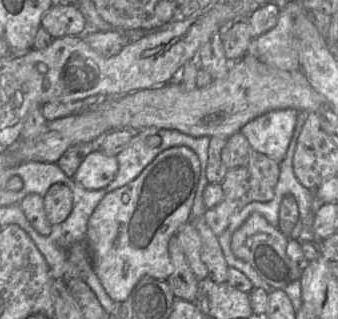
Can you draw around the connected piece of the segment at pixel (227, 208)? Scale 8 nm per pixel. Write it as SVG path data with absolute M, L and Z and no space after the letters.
M239 131L227 138L222 150L226 174L222 181L224 197L216 206L207 209L204 219L213 233L219 236L229 225L230 217L245 205L254 202L269 202L275 194L280 174L280 163L252 148L247 138Z

